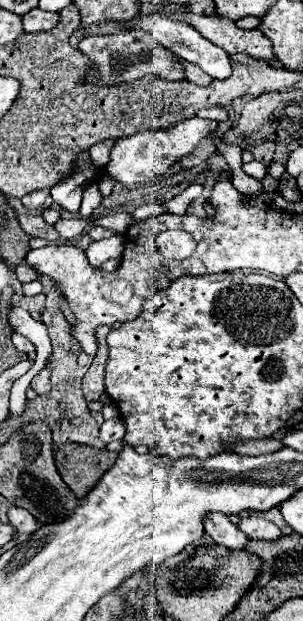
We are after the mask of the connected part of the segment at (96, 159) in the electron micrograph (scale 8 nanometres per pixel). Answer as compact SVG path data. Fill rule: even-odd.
M106 139L102 143L96 143L92 149L90 149L90 157L92 157L92 163L96 163L96 167L104 167L108 163L108 155L110 155L110 149L112 149L112 141Z

